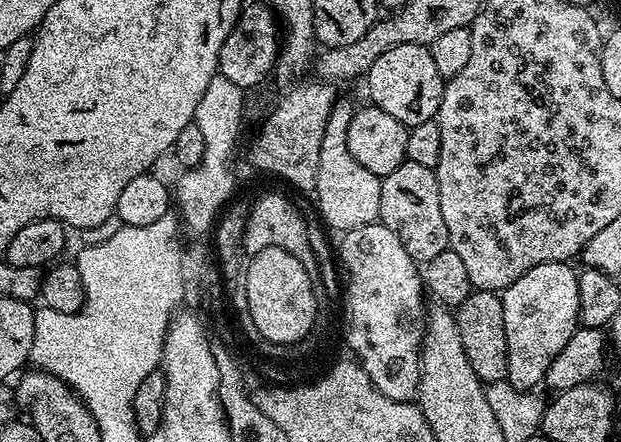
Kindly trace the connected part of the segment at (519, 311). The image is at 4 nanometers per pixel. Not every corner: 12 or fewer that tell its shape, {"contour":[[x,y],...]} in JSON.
{"contour":[[573,264],[501,290],[512,387],[534,391],[580,328]]}

